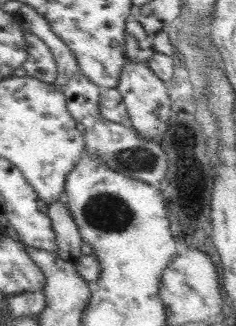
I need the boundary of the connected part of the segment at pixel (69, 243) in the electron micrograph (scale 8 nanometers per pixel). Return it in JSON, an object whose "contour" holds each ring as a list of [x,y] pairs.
{"contour":[[[62,197],[48,204],[48,214],[56,235],[55,255],[65,261],[74,261],[81,256],[83,240],[78,227]]]}

